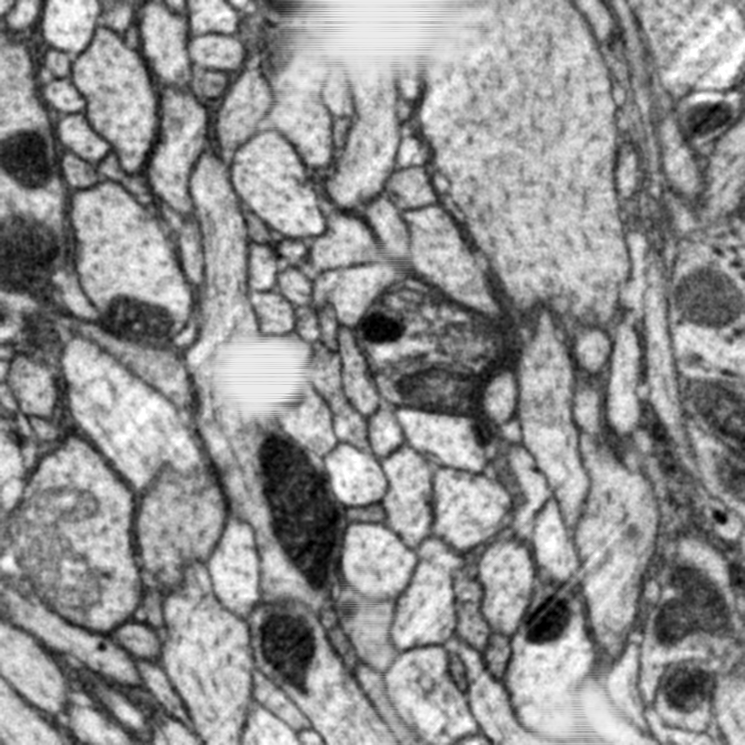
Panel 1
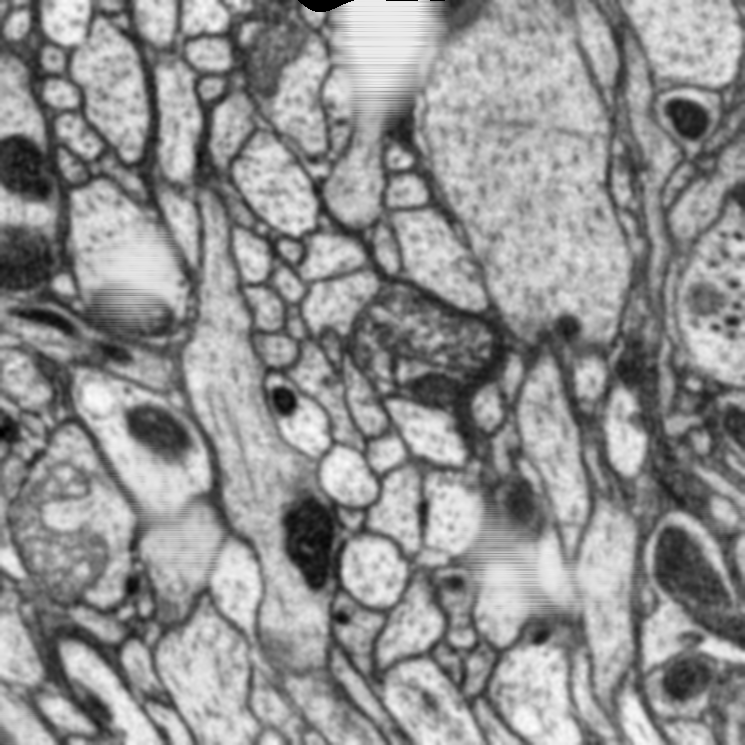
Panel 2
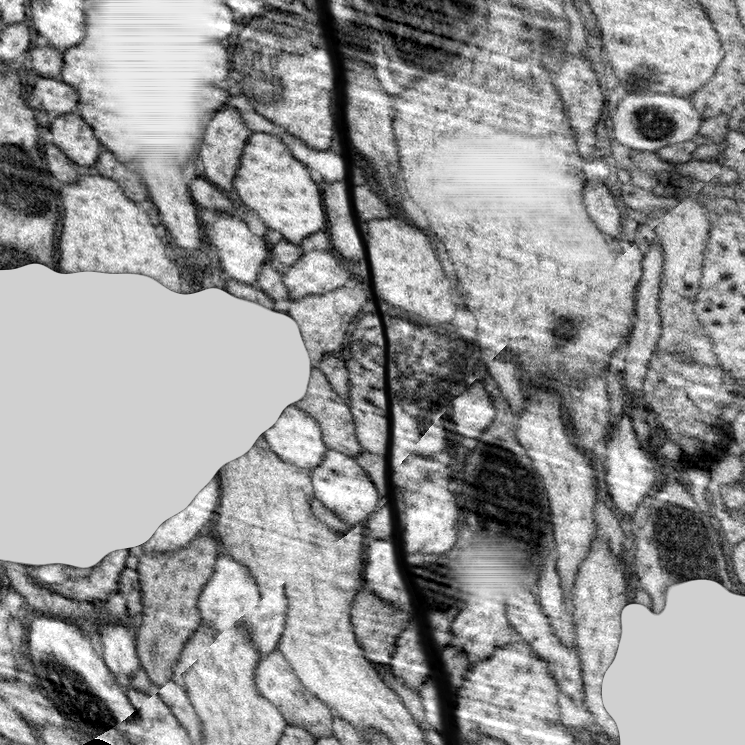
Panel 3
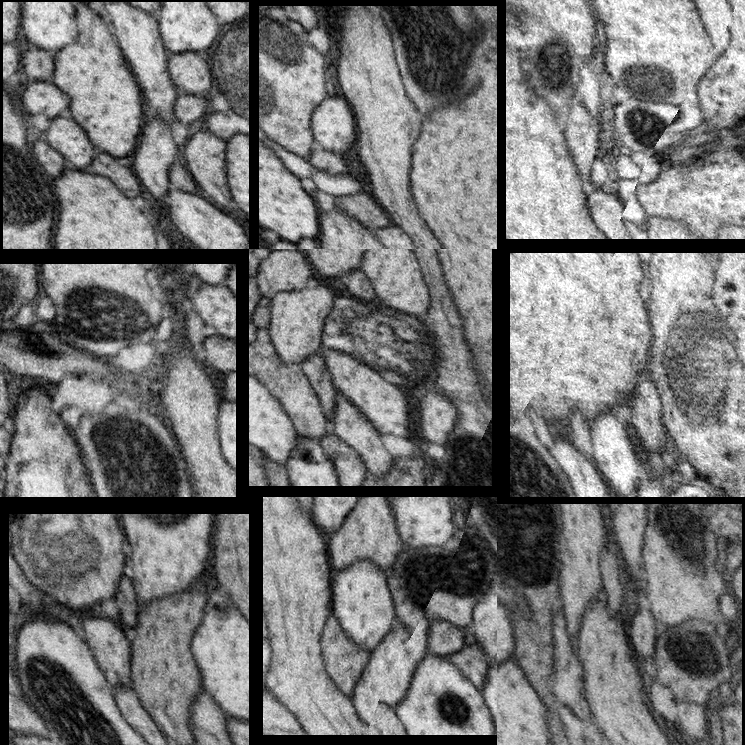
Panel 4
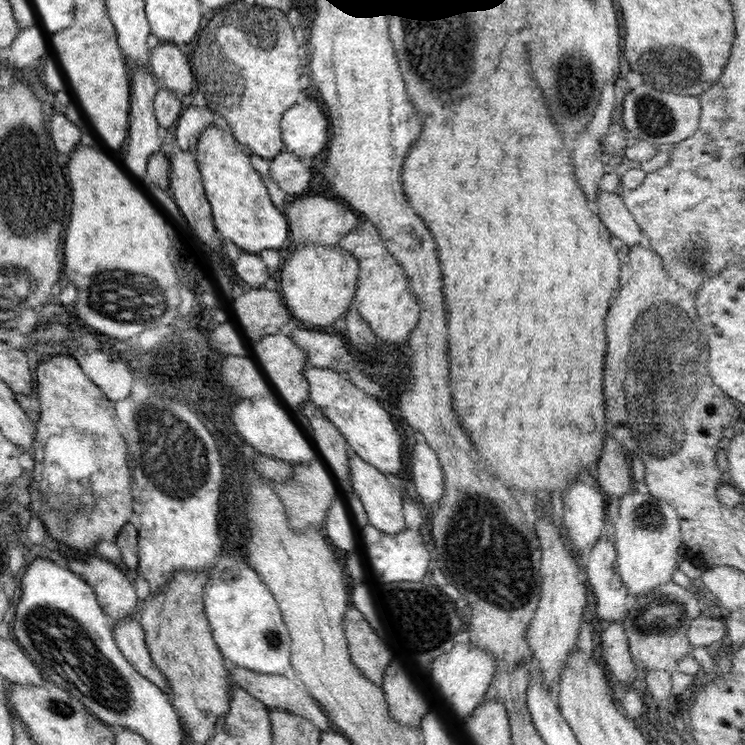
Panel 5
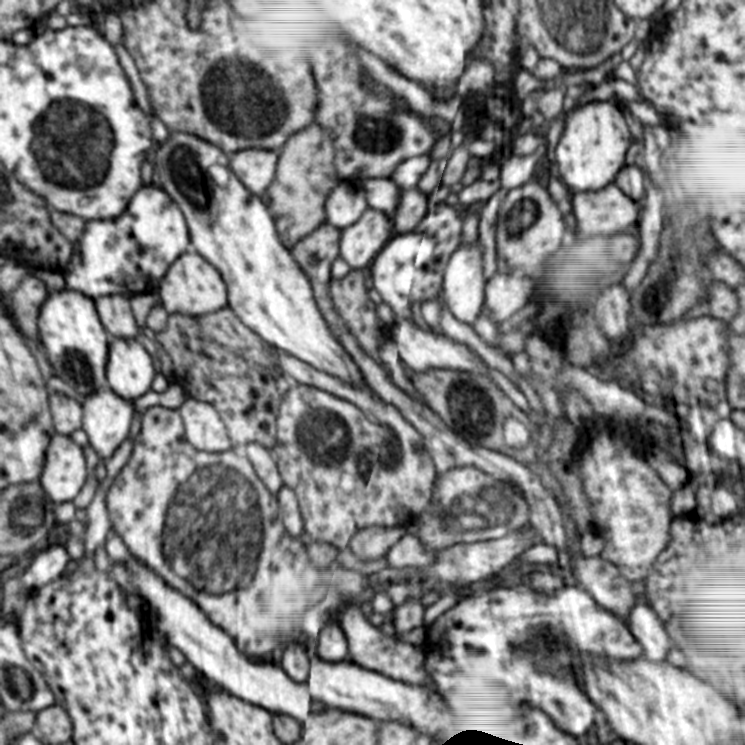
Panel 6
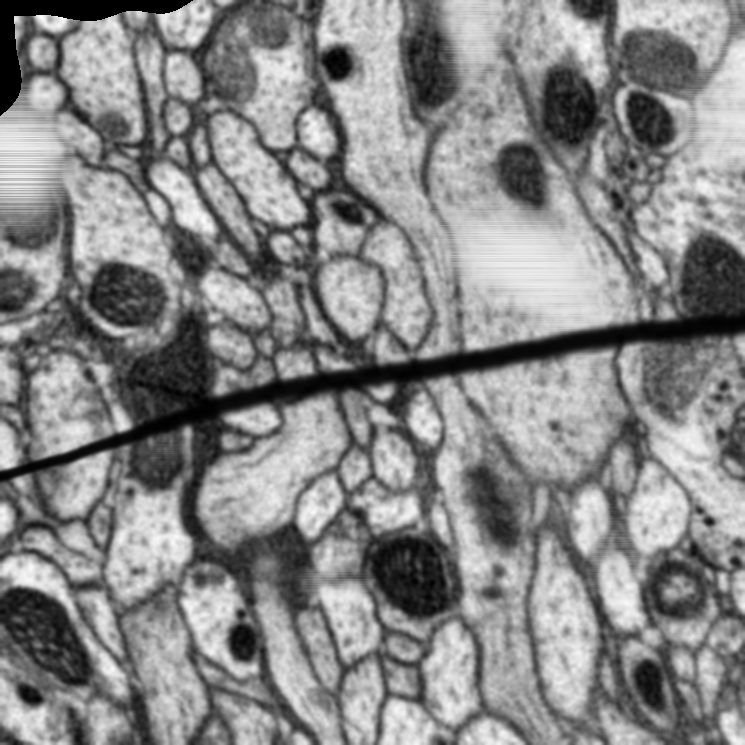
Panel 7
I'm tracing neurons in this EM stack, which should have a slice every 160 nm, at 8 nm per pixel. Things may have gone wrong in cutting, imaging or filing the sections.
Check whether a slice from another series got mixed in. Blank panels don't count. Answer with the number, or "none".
6

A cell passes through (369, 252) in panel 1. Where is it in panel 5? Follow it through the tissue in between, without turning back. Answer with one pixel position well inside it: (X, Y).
(259, 312)

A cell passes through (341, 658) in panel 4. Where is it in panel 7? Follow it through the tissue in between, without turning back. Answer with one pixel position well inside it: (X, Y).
(311, 625)

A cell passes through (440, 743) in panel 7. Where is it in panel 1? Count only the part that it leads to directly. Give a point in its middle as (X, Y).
(419, 686)

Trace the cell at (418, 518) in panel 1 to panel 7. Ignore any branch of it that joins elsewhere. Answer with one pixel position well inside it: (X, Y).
(344, 549)

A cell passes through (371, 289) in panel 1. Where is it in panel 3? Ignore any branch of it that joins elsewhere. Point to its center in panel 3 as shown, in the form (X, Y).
(320, 323)

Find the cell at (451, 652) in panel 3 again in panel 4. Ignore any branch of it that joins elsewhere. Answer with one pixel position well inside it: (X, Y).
(472, 661)

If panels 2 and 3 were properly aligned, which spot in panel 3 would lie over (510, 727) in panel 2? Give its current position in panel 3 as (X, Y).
(496, 724)

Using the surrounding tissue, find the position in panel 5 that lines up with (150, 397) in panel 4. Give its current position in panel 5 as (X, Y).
(180, 380)

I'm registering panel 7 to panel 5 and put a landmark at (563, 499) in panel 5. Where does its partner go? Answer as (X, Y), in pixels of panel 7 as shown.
(570, 453)

